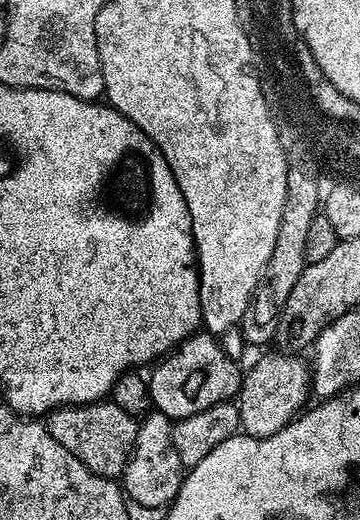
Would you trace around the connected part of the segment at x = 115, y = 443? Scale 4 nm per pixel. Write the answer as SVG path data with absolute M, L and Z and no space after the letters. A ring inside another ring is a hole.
M110 401L57 407L46 416L45 426L47 432L53 437L53 441L65 445L65 449L69 449L69 453L73 453L73 457L77 457L77 461L81 461L81 465L85 465L85 469L89 469L106 479L114 480L118 480L122 476L125 465L131 456L131 450L135 448L139 432L136 416L125 413L125 409L121 409L121 405Z

